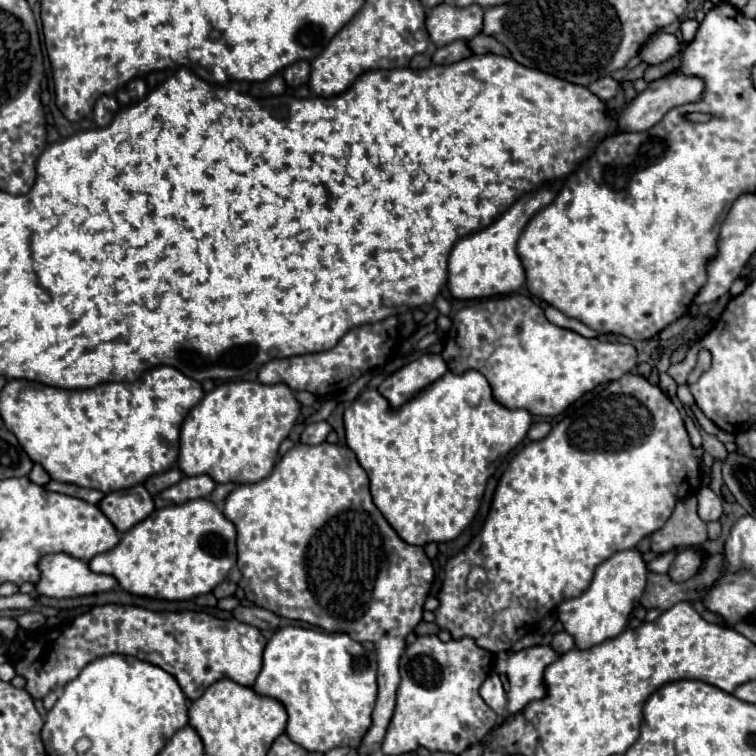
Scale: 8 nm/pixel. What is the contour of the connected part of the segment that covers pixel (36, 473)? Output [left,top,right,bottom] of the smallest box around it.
[29,465,51,485]

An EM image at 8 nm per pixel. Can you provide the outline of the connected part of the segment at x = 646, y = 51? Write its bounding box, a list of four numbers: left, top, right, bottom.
[639,31,681,65]

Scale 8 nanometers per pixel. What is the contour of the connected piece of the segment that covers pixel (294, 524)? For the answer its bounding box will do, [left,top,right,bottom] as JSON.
[223,443,435,753]

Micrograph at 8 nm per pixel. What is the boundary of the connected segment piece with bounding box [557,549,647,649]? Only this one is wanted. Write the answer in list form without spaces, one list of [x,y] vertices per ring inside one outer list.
[[[635,549],[619,551],[605,563],[601,563],[595,571],[589,589],[583,591],[579,597],[563,601],[563,605],[557,607],[559,621],[563,623],[565,631],[571,633],[571,637],[575,639],[575,647],[589,649],[591,645],[617,637],[625,629],[629,613],[639,603],[645,583],[647,583],[647,567],[641,553]]]

